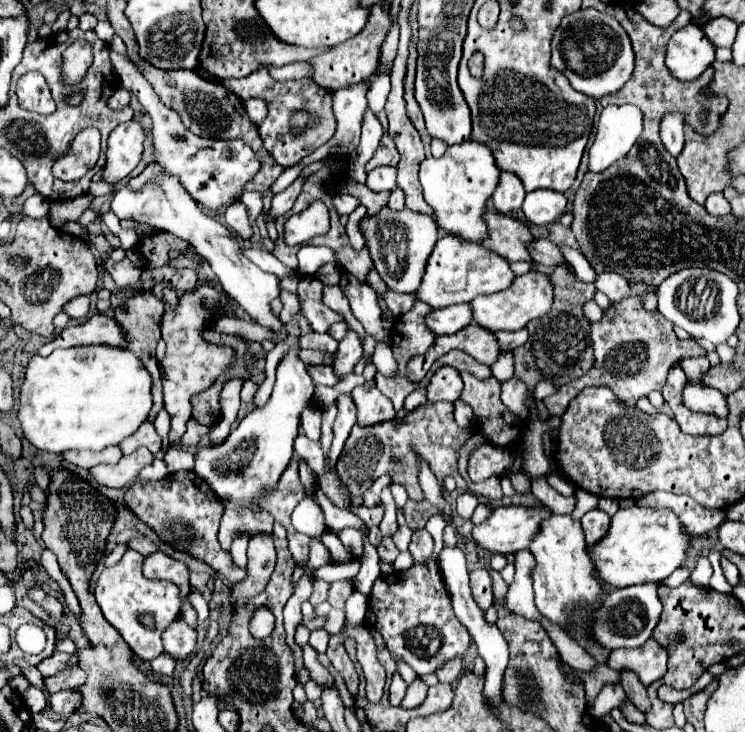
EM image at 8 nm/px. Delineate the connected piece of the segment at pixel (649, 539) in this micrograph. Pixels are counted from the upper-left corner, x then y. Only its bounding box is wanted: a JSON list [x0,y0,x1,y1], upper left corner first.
[588,509,690,587]

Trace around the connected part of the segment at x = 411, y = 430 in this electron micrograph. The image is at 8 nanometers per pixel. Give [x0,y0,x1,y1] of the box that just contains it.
[336,403,469,501]

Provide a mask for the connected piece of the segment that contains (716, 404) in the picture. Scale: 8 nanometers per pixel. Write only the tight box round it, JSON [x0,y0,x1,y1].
[682,383,728,417]

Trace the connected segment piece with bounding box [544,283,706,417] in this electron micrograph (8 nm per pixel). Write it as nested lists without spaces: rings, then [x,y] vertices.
[[[630,283],[632,297],[614,303],[608,311],[604,311],[602,321],[592,323],[592,343],[594,343],[594,369],[590,369],[584,377],[574,383],[560,387],[554,395],[546,397],[544,403],[550,415],[564,415],[568,401],[572,401],[584,387],[610,387],[614,395],[624,405],[636,405],[640,397],[646,397],[654,389],[662,389],[666,383],[666,375],[672,365],[686,357],[704,357],[706,351],[696,341],[682,341],[676,337],[672,323],[666,317],[650,315],[638,297],[640,291],[656,291],[654,287],[646,287],[644,283]]]

